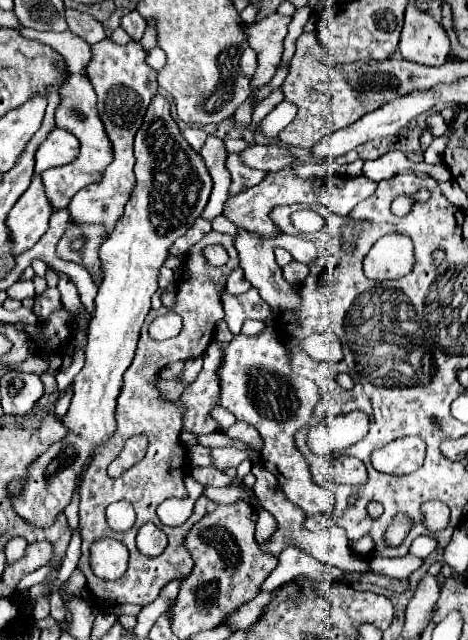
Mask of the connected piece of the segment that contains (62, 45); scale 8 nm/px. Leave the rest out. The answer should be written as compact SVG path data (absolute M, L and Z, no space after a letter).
M20 27L16 29L22 36L47 43L51 47L55 47L55 51L59 51L67 65L69 65L69 73L85 73L85 67L91 59L91 45L77 37L71 31L63 31L61 33L54 31L37 31L31 28Z

